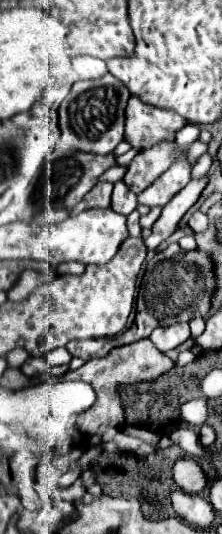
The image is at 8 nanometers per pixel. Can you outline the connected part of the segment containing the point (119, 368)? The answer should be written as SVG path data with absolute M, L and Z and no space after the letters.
M144 339L144 341L136 341L132 345L116 347L108 355L86 361L80 369L68 371L66 375L62 375L62 379L88 381L94 387L94 391L98 393L96 403L78 415L78 431L80 431L82 439L88 439L88 443L92 443L92 445L102 445L102 443L114 439L126 427L126 417L124 417L120 393L118 393L118 385L134 385L134 383L142 383L142 381L154 381L160 375L168 373L172 367L174 367L174 361L168 355L164 355L162 351L158 351L150 343L150 339Z

